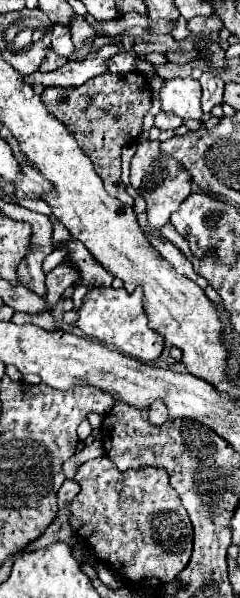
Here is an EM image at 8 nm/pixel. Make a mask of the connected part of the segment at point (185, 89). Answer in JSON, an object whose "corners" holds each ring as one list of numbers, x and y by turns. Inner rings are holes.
{"corners":[[177,78,177,80,167,80,165,86,159,92,161,96,161,110,173,112,181,118,201,118,201,86,193,78]]}

